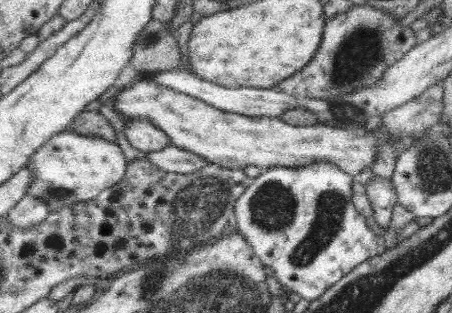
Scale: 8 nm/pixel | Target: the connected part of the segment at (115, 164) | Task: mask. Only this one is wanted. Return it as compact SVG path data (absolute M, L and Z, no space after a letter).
M65 130L56 134L32 158L29 168L36 172L37 180L28 194L48 202L53 211L69 208L80 202L95 200L104 190L119 185L128 174L129 165L119 144Z

